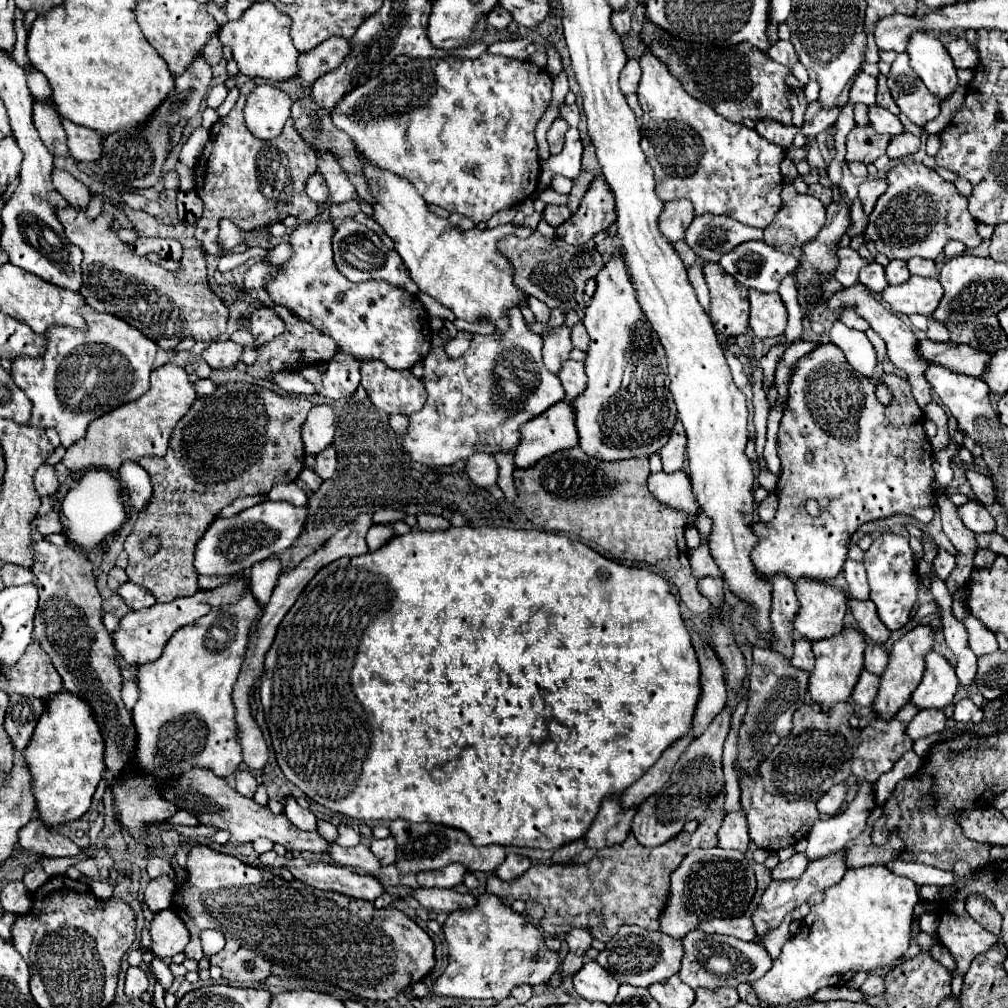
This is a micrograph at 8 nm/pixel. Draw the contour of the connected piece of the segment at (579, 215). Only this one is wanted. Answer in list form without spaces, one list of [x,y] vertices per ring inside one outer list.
[[[594,179],[580,209],[556,229],[556,235],[570,245],[584,245],[596,233],[610,229],[616,221],[616,203],[604,179]]]

